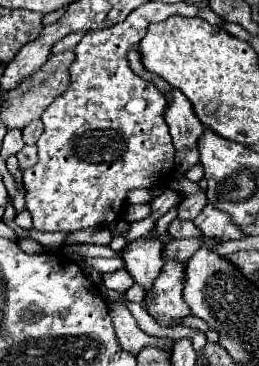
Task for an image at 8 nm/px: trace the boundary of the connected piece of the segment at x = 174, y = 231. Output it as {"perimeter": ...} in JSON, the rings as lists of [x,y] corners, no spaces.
{"perimeter":[[[174,219],[168,225],[168,235],[176,237],[176,239],[192,239],[192,237],[200,237],[202,233],[198,233],[198,227],[192,221],[182,221],[182,219]]]}

